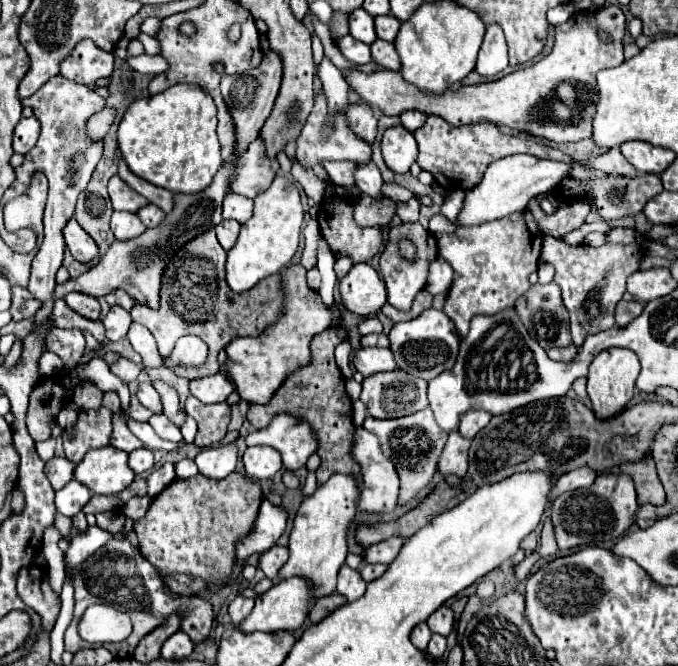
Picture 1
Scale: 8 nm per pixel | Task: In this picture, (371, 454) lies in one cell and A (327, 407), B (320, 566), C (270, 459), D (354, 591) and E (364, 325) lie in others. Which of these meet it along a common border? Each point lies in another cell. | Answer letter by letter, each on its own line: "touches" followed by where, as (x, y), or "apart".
A: touches (350, 453)
B: touches (361, 492)
C: apart
D: apart
E: apart

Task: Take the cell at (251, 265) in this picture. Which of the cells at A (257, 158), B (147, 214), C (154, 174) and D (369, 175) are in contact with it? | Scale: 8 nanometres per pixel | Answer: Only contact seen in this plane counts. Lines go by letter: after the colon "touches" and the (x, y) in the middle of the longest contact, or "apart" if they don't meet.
A: touches (267, 188)
B: apart
C: apart
D: apart

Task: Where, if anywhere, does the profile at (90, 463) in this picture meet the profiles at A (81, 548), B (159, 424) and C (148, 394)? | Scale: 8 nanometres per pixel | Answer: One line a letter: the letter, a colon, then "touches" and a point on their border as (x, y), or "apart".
A: apart
B: apart
C: apart

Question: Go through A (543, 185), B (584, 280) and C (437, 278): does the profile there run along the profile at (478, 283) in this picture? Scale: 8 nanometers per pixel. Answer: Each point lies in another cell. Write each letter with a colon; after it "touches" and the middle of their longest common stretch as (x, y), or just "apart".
A: touches (492, 221)
B: touches (541, 245)
C: touches (451, 267)

